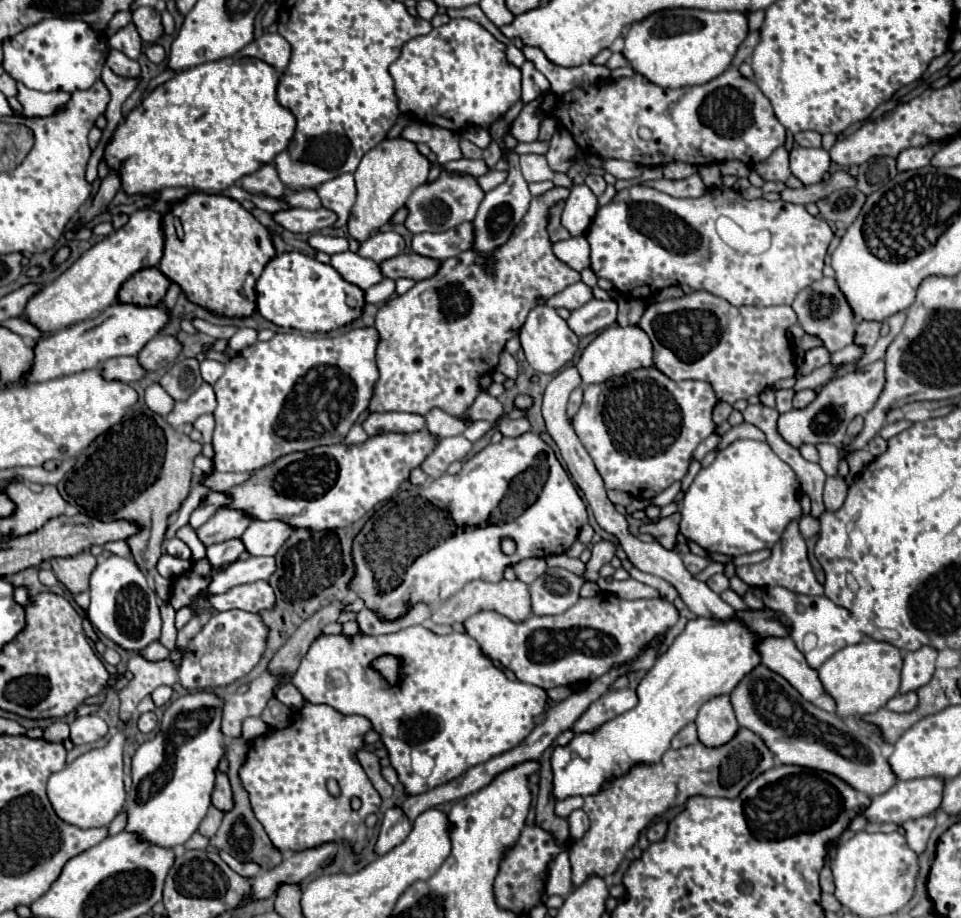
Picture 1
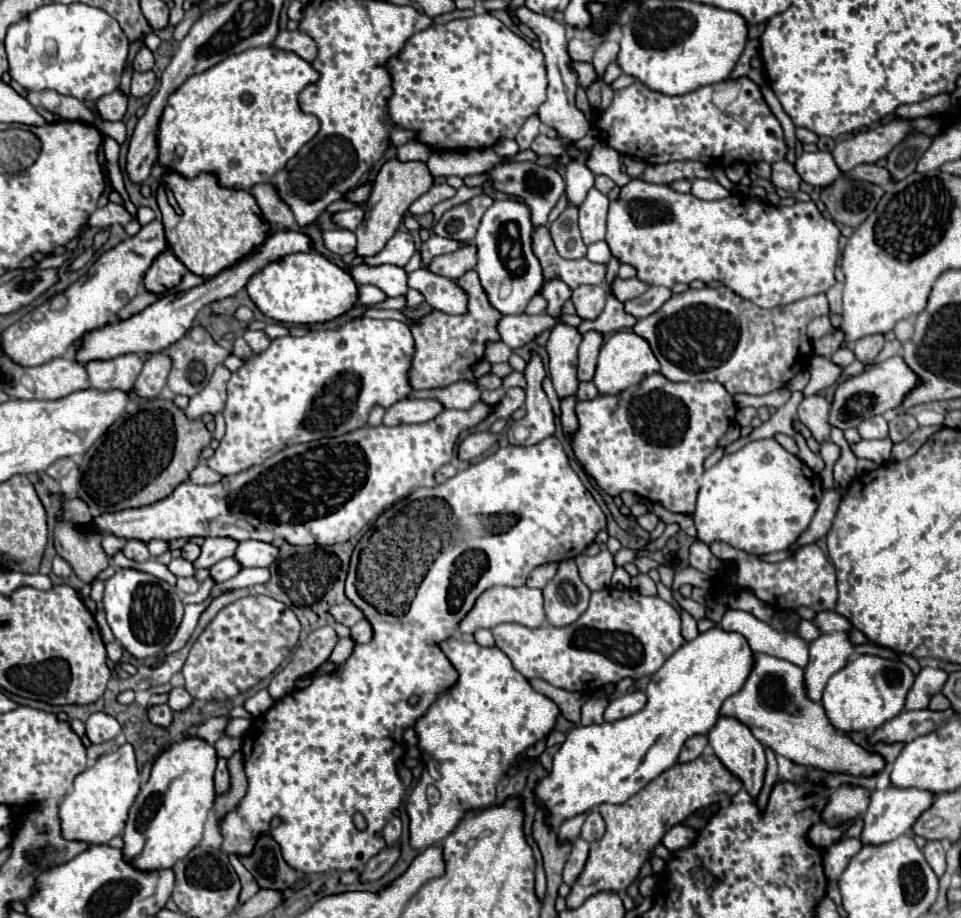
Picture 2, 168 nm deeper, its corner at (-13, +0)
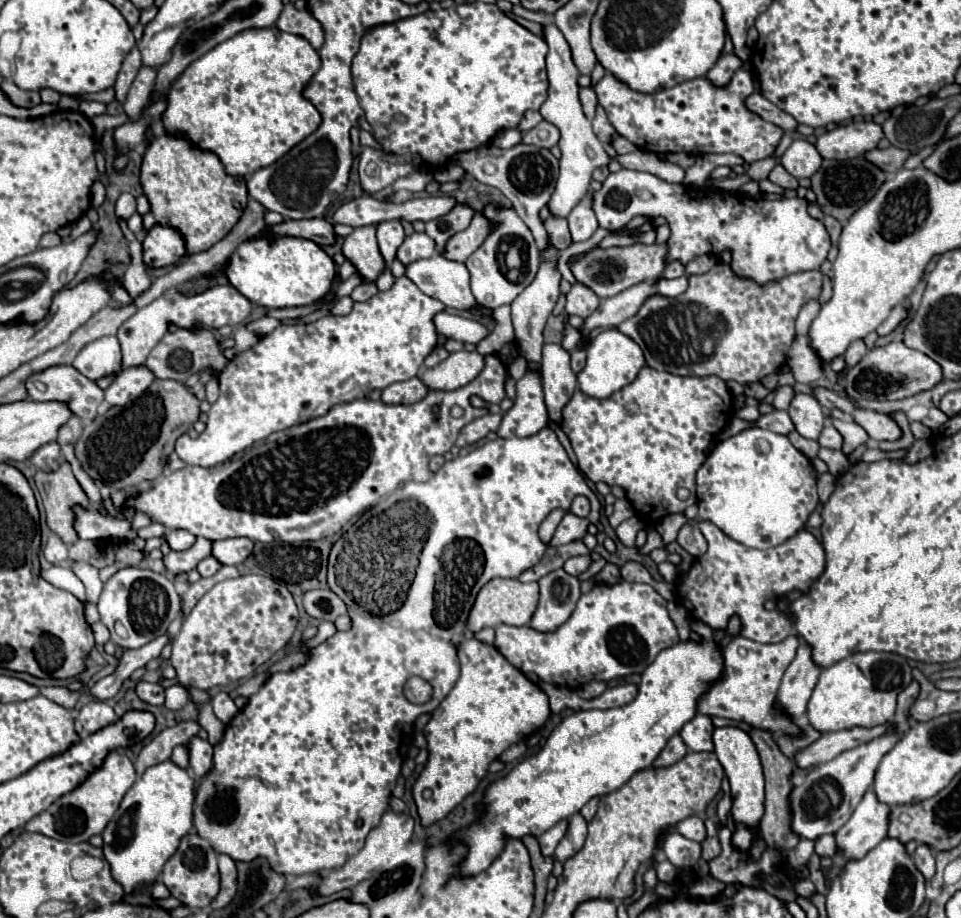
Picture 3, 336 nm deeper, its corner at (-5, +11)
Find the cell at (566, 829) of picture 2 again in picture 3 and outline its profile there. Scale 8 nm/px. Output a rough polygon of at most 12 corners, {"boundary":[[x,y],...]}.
{"boundary":[[567,820],[539,836],[543,856],[553,856]]}

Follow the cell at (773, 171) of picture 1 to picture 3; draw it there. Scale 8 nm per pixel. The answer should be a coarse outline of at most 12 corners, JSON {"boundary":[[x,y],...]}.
{"boundary":[[777,164],[769,180],[783,188],[797,188],[793,178],[781,164]]}

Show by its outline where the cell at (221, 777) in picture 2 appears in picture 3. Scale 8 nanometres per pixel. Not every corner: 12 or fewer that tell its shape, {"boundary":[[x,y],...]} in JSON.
{"boundary":[[189,740],[189,764],[197,780],[213,770],[213,746]]}

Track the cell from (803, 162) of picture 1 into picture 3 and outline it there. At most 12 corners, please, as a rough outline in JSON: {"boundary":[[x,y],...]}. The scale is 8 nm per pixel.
{"boundary":[[797,138],[779,162],[795,178],[811,178],[823,158]]}

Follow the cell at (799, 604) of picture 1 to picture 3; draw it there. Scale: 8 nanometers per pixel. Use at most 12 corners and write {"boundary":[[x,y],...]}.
{"boundary":[[801,642],[779,688],[777,708],[807,710],[821,668]]}

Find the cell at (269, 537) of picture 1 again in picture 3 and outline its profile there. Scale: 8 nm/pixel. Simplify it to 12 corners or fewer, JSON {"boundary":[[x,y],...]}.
{"boundary":[[225,538],[213,542],[221,564],[241,564],[253,554],[253,540]]}

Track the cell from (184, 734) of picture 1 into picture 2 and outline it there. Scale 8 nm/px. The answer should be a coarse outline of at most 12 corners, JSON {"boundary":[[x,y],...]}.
{"boundary":[[191,737],[153,765],[123,859],[171,869],[203,837],[217,753]]}

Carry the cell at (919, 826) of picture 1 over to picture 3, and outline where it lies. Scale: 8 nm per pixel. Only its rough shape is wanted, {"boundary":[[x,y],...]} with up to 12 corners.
{"boundary":[[917,846],[913,860],[929,882],[935,874],[935,856],[929,846]]}

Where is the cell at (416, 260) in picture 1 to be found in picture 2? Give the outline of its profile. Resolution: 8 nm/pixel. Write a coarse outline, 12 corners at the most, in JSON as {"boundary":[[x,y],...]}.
{"boundary":[[477,247],[435,257],[429,271],[459,279],[477,265]]}

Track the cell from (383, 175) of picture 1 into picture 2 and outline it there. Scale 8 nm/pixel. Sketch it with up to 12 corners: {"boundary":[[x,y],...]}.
{"boundary":[[387,161],[342,257],[377,255],[433,177],[421,161]]}

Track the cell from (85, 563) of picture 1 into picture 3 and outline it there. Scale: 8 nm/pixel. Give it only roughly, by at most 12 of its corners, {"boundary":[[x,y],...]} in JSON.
{"boundary":[[69,462],[37,470],[47,526],[77,542],[73,506],[89,506]]}

